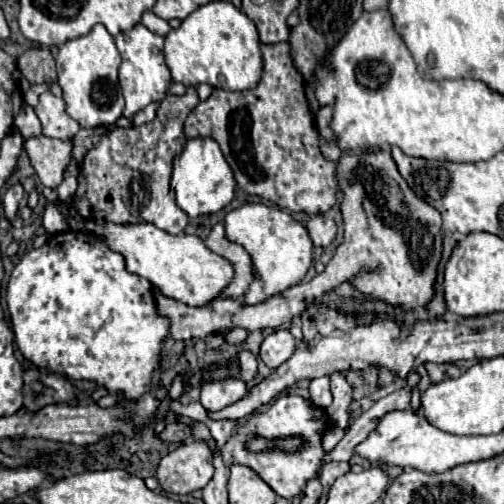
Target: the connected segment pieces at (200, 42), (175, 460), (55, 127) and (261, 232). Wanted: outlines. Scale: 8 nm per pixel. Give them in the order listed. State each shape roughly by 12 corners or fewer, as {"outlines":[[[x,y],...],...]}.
{"outlines":[[[209,2],[165,36],[173,80],[255,88],[255,24]],[[205,442],[161,458],[155,478],[169,494],[193,494],[213,478]],[[39,96],[35,112],[49,138],[71,140],[79,124],[63,98]],[[243,204],[225,236],[253,258],[245,304],[299,284],[313,264],[307,228],[287,212]]]}

